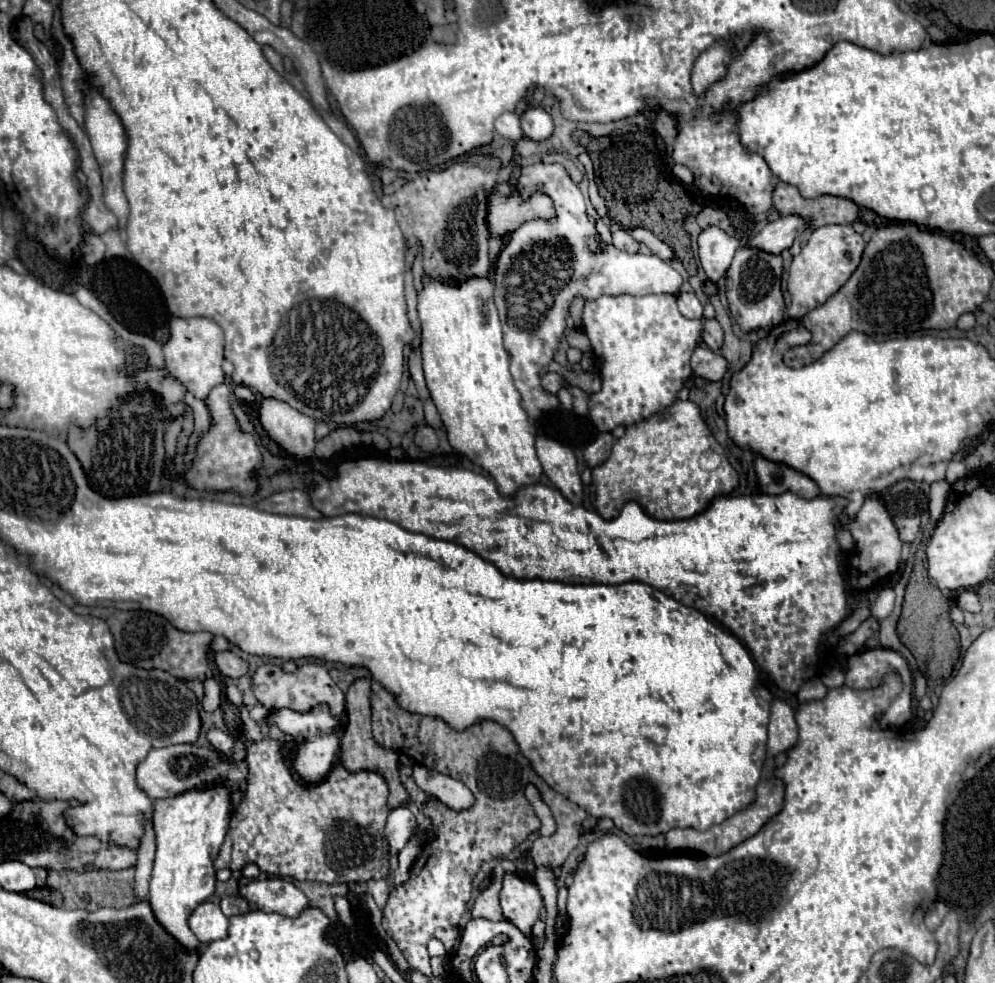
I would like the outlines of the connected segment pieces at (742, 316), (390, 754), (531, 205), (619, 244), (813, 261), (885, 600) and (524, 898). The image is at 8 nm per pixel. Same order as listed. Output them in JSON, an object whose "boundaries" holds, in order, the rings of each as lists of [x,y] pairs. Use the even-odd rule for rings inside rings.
{"boundaries":[[[[747,246],[737,250],[733,264],[727,270],[727,300],[731,314],[745,332],[757,328],[771,330],[773,326],[783,322],[785,302],[781,294],[781,272],[783,272],[781,256],[767,254]]],[[[359,678],[355,680],[349,690],[347,690],[347,724],[345,724],[345,732],[341,738],[341,764],[345,768],[349,768],[351,772],[357,772],[361,768],[369,768],[373,772],[381,772],[381,776],[385,776],[387,784],[389,784],[389,806],[397,808],[403,804],[411,802],[411,796],[407,794],[407,790],[403,788],[401,780],[399,780],[399,754],[391,748],[383,748],[381,744],[377,744],[373,740],[371,734],[371,708],[369,708],[369,696],[371,696],[371,682],[367,678]]],[[[501,184],[489,196],[489,232],[495,236],[505,236],[513,232],[519,224],[531,218],[553,218],[553,204],[549,196],[537,192],[529,200],[521,200],[515,188]]],[[[617,230],[613,234],[613,246],[619,250],[625,250],[625,252],[631,252],[631,254],[639,252],[639,242],[635,238],[631,238],[625,230]]],[[[831,224],[817,228],[803,246],[803,250],[791,262],[789,280],[787,280],[791,308],[785,312],[785,318],[801,320],[813,308],[823,306],[857,270],[863,250],[865,250],[865,240],[851,226]]],[[[891,587],[884,588],[879,592],[879,598],[871,604],[871,612],[875,618],[887,618],[893,612],[896,594]]],[[[505,874],[499,900],[503,916],[525,936],[531,936],[533,924],[539,920],[543,910],[543,898],[537,884],[533,880],[519,878],[517,874]]]]}

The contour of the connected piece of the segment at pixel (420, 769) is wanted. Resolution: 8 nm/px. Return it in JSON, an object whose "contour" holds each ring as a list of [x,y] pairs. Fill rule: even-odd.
{"contour":[[[413,766],[413,778],[427,794],[437,796],[445,806],[457,812],[465,810],[465,798],[473,798],[471,790],[461,780],[429,770],[425,766]]]}

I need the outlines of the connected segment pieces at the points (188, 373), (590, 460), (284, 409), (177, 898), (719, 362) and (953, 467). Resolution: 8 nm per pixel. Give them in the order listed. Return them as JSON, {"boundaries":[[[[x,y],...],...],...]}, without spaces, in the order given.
{"boundaries":[[[[175,316],[175,318],[171,318],[169,328],[171,328],[171,336],[163,346],[167,370],[169,370],[171,376],[181,380],[185,384],[185,388],[195,398],[205,400],[205,396],[209,394],[211,388],[215,388],[217,384],[223,384],[227,380],[227,376],[221,370],[223,330],[219,328],[217,322],[213,322],[209,318],[203,318],[203,316],[195,316],[195,318]]],[[[601,432],[601,434],[585,448],[585,460],[587,460],[587,464],[593,468],[593,466],[605,462],[605,460],[609,458],[609,454],[611,454],[613,442],[615,442],[615,438],[613,438],[611,432]]],[[[263,398],[259,406],[259,420],[265,432],[277,440],[289,454],[309,458],[315,450],[317,420],[291,408],[277,398]]],[[[221,782],[191,788],[179,796],[157,800],[153,806],[153,826],[157,836],[157,852],[149,882],[149,902],[167,932],[173,932],[187,948],[199,948],[201,942],[187,926],[187,916],[215,892],[213,860],[229,830],[229,814],[241,800],[241,788],[229,790]]],[[[697,346],[691,356],[693,376],[703,378],[705,382],[717,382],[727,370],[727,362],[721,354],[713,354],[707,346]]],[[[951,462],[949,464],[949,470],[947,470],[947,482],[949,484],[955,484],[957,480],[963,480],[963,478],[967,478],[969,476],[969,472],[967,472],[967,468],[963,466],[963,462]]]]}

